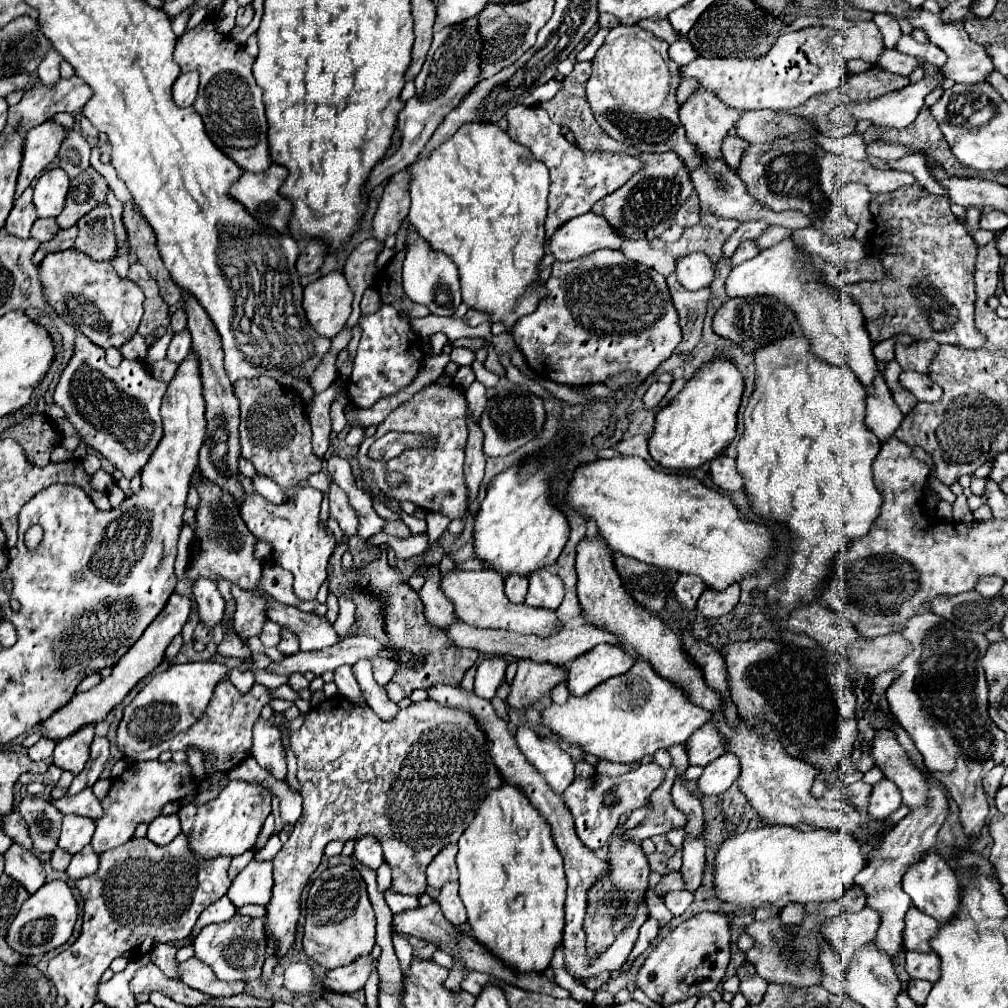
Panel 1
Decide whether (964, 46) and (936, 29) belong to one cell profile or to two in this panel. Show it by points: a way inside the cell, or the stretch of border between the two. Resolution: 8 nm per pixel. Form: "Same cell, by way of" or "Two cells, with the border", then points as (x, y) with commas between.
Same cell, by way of (949, 38)

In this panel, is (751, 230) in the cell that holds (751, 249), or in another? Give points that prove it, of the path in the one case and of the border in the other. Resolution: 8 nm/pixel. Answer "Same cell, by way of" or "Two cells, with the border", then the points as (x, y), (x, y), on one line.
Two cells, with the border (730, 258), (735, 253), (735, 250), (739, 247), (739, 244), (741, 244), (741, 242), (744, 242), (745, 240), (755, 241)

